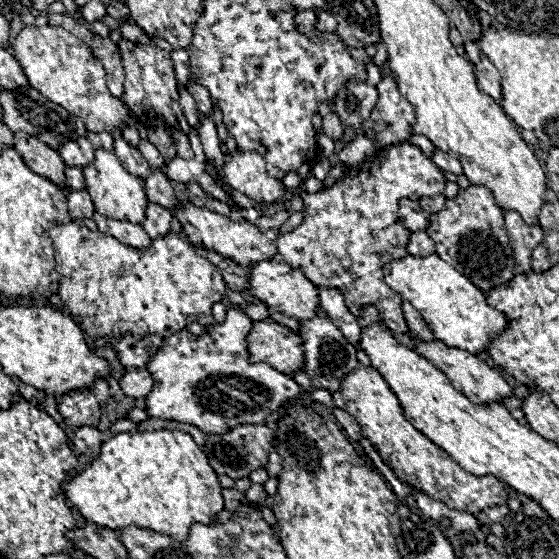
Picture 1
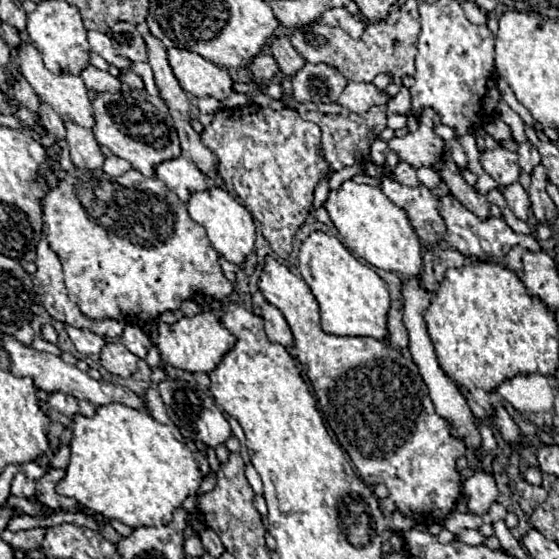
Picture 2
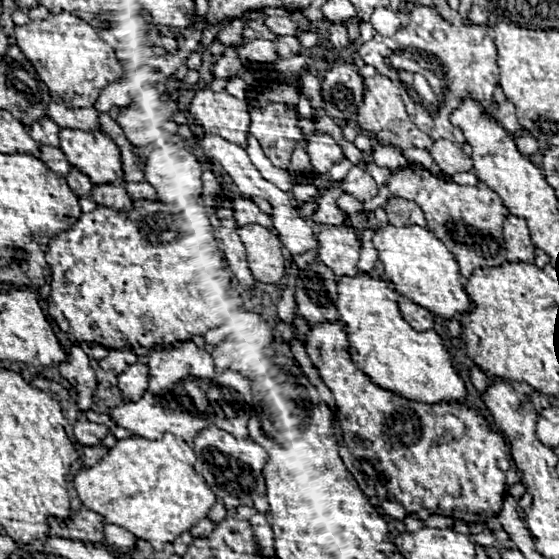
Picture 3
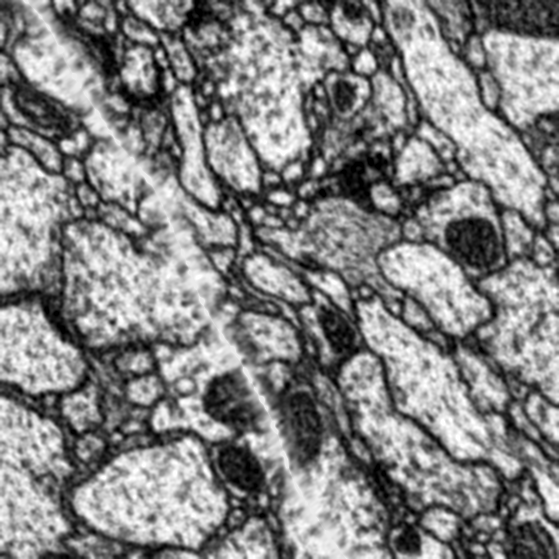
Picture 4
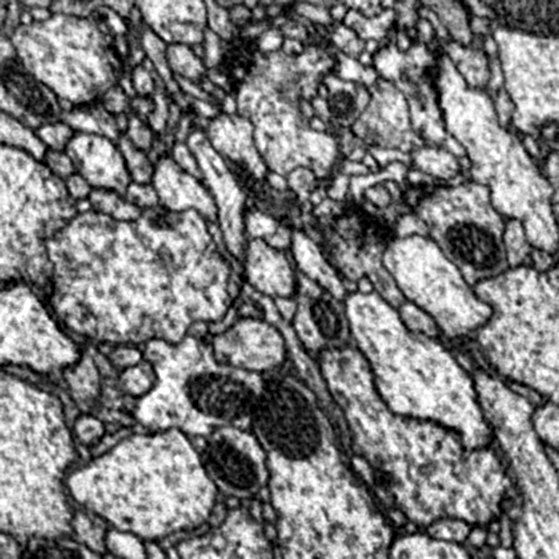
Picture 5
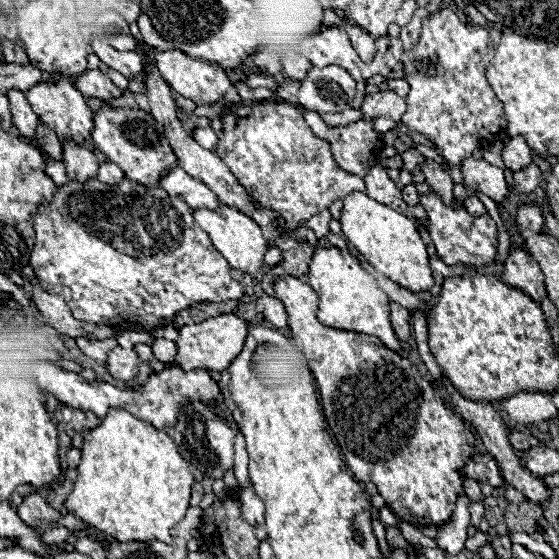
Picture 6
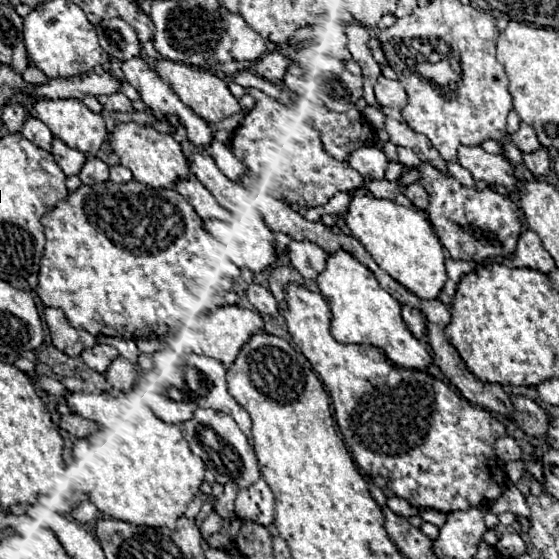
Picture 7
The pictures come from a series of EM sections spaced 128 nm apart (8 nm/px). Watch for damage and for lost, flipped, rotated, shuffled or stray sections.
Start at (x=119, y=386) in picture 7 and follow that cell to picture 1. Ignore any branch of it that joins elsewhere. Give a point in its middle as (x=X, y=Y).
(x=137, y=383)

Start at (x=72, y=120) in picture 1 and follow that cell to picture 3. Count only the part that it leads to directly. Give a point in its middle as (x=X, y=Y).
(x=19, y=90)

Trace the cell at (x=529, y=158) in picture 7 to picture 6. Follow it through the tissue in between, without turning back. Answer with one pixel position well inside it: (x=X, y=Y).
(x=526, y=182)

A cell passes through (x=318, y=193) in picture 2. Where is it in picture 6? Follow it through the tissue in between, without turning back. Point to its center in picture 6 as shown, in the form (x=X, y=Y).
(x=320, y=224)

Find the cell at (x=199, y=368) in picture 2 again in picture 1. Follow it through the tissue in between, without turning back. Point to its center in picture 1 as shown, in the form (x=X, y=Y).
(x=273, y=344)

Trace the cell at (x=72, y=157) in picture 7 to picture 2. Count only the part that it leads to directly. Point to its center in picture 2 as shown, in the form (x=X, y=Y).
(x=48, y=118)

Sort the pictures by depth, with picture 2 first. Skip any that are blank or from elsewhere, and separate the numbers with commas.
2, 6, 7, 3, 5, 4, 1

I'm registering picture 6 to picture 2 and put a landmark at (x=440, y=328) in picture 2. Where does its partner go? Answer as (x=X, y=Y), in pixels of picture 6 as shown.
(x=434, y=332)

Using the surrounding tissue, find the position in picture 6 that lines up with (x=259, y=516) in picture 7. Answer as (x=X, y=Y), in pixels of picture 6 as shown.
(x=248, y=527)

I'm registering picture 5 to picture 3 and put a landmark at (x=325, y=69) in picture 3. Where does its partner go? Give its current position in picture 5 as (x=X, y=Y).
(x=327, y=76)

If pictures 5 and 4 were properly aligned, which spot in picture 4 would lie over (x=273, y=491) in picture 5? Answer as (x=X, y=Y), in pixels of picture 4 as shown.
(x=281, y=493)

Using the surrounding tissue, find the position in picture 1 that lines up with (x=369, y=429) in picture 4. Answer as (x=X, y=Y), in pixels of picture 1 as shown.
(x=371, y=433)

